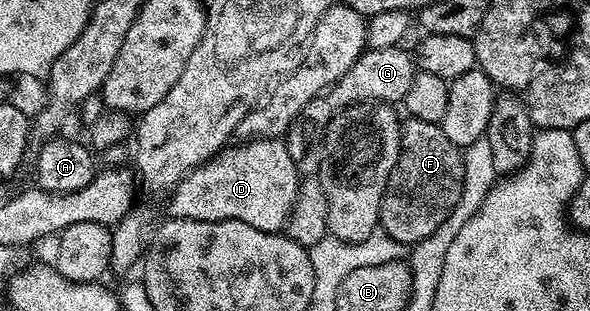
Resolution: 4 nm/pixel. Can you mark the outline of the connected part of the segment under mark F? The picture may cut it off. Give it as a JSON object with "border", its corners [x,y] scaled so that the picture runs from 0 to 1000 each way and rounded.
{"border":[[[690,386],[681,408],[681,482],[641,695],[646,733],[685,794],[708,794],[729,762],[783,646],[790,521],[778,469],[753,434],[747,399]]]}

